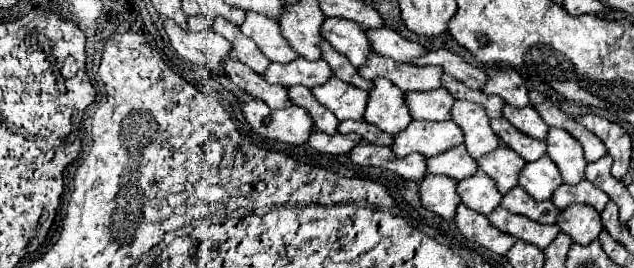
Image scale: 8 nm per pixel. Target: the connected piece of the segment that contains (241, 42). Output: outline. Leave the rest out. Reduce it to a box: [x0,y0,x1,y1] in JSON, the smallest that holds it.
[213,17,269,73]

